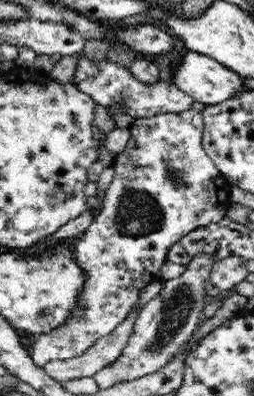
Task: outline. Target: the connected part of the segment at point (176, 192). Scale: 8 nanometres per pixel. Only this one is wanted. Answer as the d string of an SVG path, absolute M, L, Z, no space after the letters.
M190 109L184 111L182 114L160 114L154 115L152 118L136 118L133 124L129 127L130 141L128 141L126 148L115 156L115 161L112 165L114 168L114 179L110 183L110 187L107 187L104 192L101 211L97 213L92 224L78 237L78 241L75 243L75 250L78 251L78 259L82 259L82 267L86 267L86 271L90 271L90 287L86 287L86 299L82 299L82 303L86 303L86 307L90 307L90 319L78 319L78 323L74 323L74 327L70 327L70 331L66 331L66 335L36 335L36 343L34 343L31 350L32 360L34 360L34 364L38 365L38 367L43 367L43 365L55 359L70 359L84 354L94 345L97 339L112 333L116 329L116 326L126 319L126 316L133 307L132 305L138 301L142 288L150 285L150 283L154 283L154 281L162 281L161 267L166 262L166 254L172 249L174 243L184 238L190 232L196 231L202 226L216 223L224 219L227 215L228 206L231 204L231 186L203 147L205 120L201 113Z

